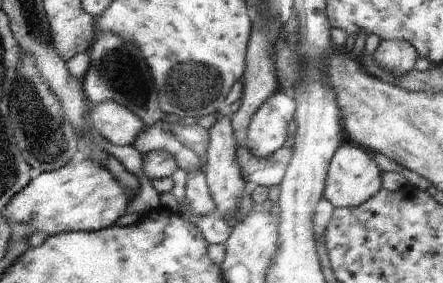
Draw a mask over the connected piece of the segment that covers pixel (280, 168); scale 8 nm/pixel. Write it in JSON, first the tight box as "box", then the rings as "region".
{"box":[237,147,293,187],"region":[[[237,147],[237,162],[247,184],[271,187],[281,184],[291,162],[293,148],[281,147],[277,152],[265,158],[255,158],[247,147]]]}

